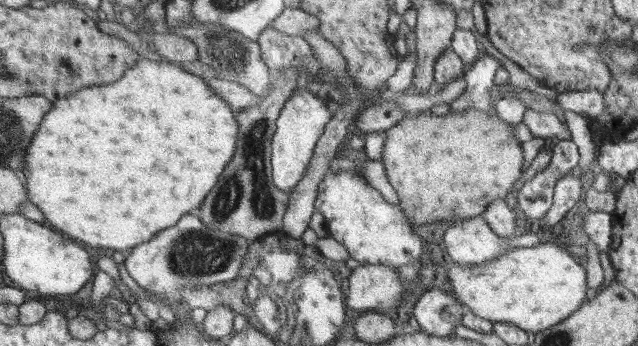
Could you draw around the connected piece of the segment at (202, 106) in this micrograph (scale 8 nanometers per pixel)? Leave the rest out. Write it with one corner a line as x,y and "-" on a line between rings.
144,58
129,69
119,81
81,88
80,91
69,93
65,100
53,102
52,109
47,113
45,120
42,121
34,135
32,143
26,149
24,171
21,171
19,175
28,189
30,201
43,212
44,223
51,229
63,232
92,248
107,248
126,254
137,245
151,242
151,239
159,232
173,227
183,215
197,209
205,201
205,195
215,187
221,171
227,167
227,163
235,155
237,131
239,131
239,125
235,120
235,112
229,109
229,105
221,97
217,97
217,93
209,84
206,84
205,79
191,74
178,63
165,59
154,61

